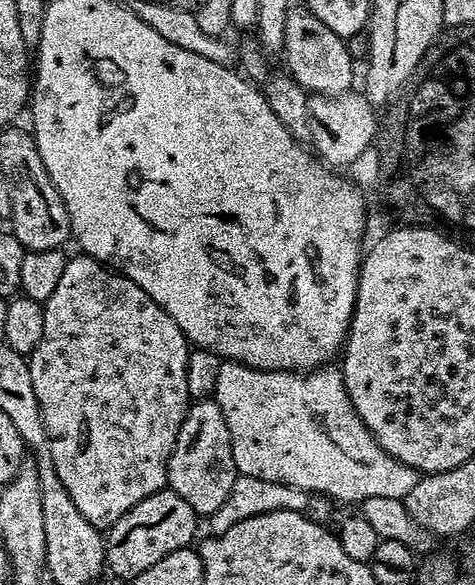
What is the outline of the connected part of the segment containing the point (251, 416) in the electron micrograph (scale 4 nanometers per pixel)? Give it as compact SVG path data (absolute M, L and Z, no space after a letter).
M224 361L221 364L214 399L218 407L222 407L226 427L230 427L232 458L237 474L288 484L304 489L309 495L324 494L336 503L359 503L374 497L403 501L410 491L414 491L414 483L418 483L422 475L417 469L390 456L376 442L374 435L370 435L350 403L343 372L339 368L332 368L289 371L252 369L237 361Z

